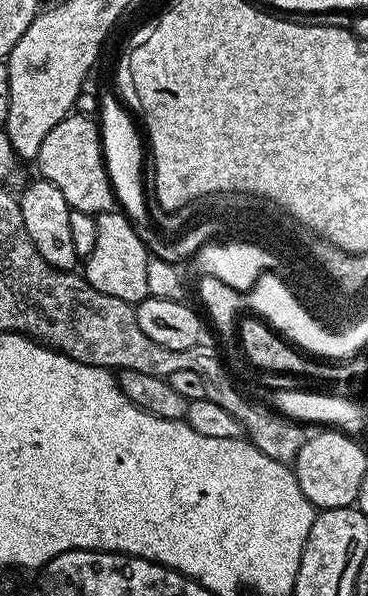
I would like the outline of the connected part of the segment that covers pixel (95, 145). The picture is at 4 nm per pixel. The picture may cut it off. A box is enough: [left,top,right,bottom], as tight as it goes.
[35,112,115,215]

